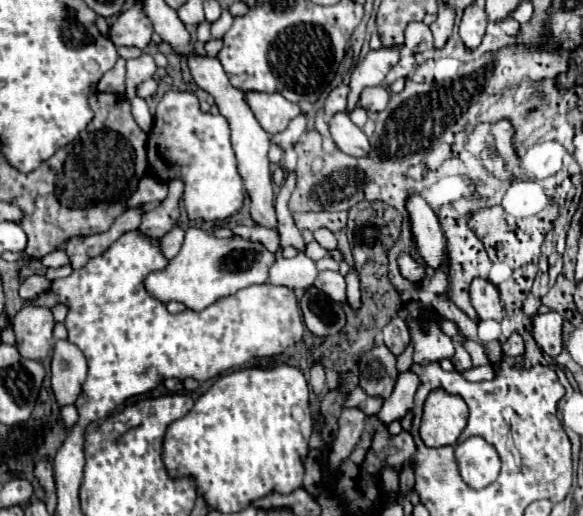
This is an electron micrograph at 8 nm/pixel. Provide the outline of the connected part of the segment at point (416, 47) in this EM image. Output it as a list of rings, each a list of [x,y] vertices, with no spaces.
[[[410,23],[404,31],[404,45],[414,53],[428,53],[434,49],[432,33],[424,23]]]

